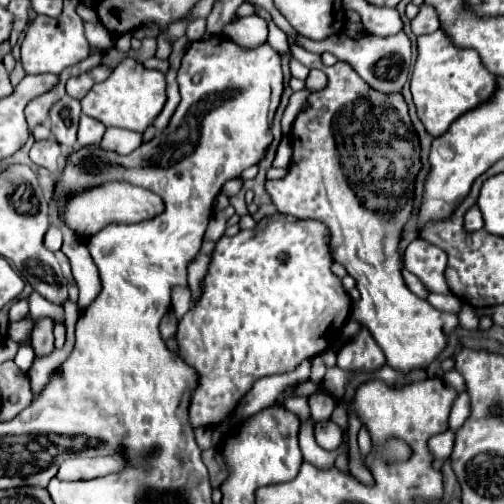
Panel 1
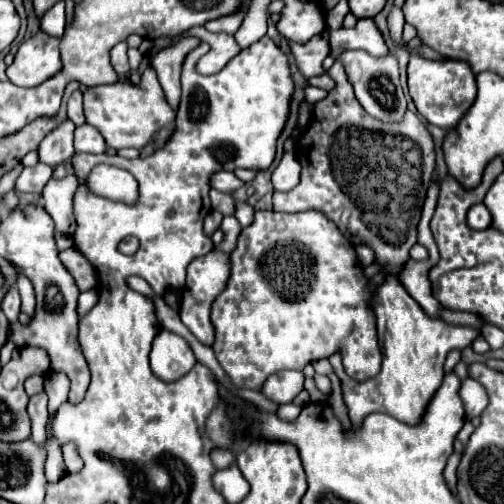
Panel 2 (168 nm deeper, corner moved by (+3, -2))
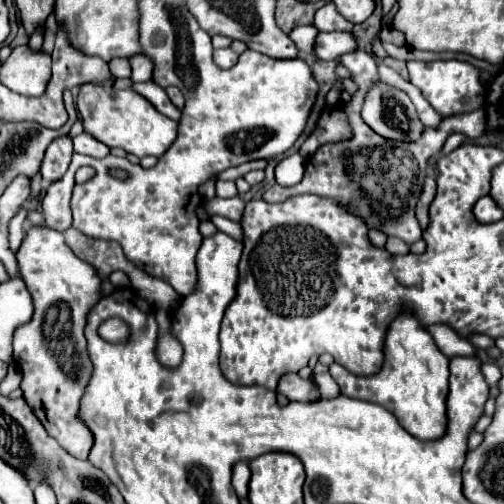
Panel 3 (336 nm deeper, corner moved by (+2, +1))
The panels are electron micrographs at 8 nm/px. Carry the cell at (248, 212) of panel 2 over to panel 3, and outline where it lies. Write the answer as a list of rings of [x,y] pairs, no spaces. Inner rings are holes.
[[[216,196],[205,203],[205,209],[209,215],[223,215],[233,221],[239,221],[243,213],[243,205],[245,201],[241,197],[219,198]]]

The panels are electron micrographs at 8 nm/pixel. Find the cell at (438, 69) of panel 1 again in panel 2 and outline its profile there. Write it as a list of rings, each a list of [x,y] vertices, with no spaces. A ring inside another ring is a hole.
[[[410,54],[408,88],[418,112],[434,126],[454,128],[476,98],[476,80],[468,62],[464,60],[426,60]]]

